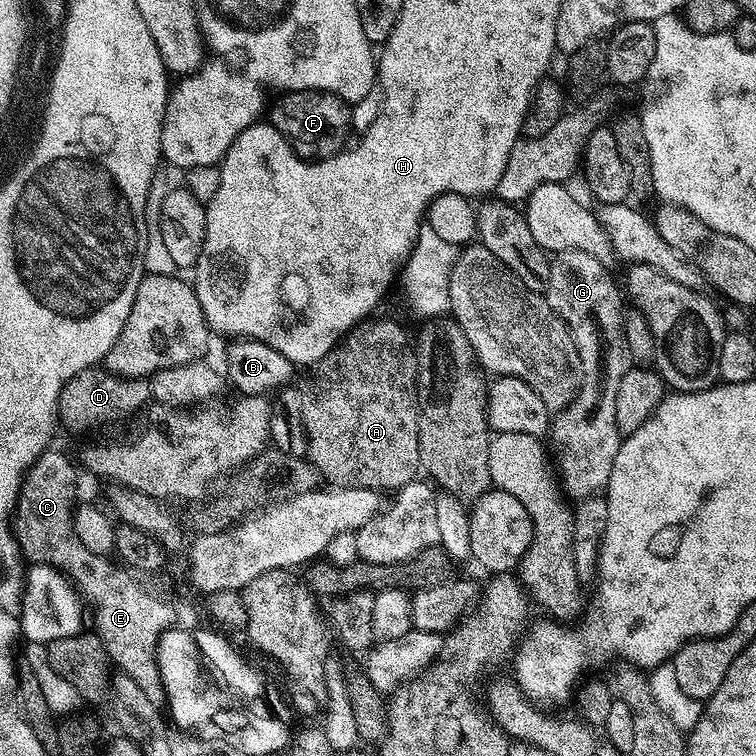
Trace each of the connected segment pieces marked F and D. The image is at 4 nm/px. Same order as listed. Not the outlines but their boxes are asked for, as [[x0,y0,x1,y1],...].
[[266,90,352,160],[58,366,152,432]]

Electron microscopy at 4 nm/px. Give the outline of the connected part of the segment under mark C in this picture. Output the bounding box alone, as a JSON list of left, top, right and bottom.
[10,450,109,593]

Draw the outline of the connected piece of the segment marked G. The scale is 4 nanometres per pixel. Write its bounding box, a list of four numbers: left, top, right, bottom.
[546,248,634,502]

